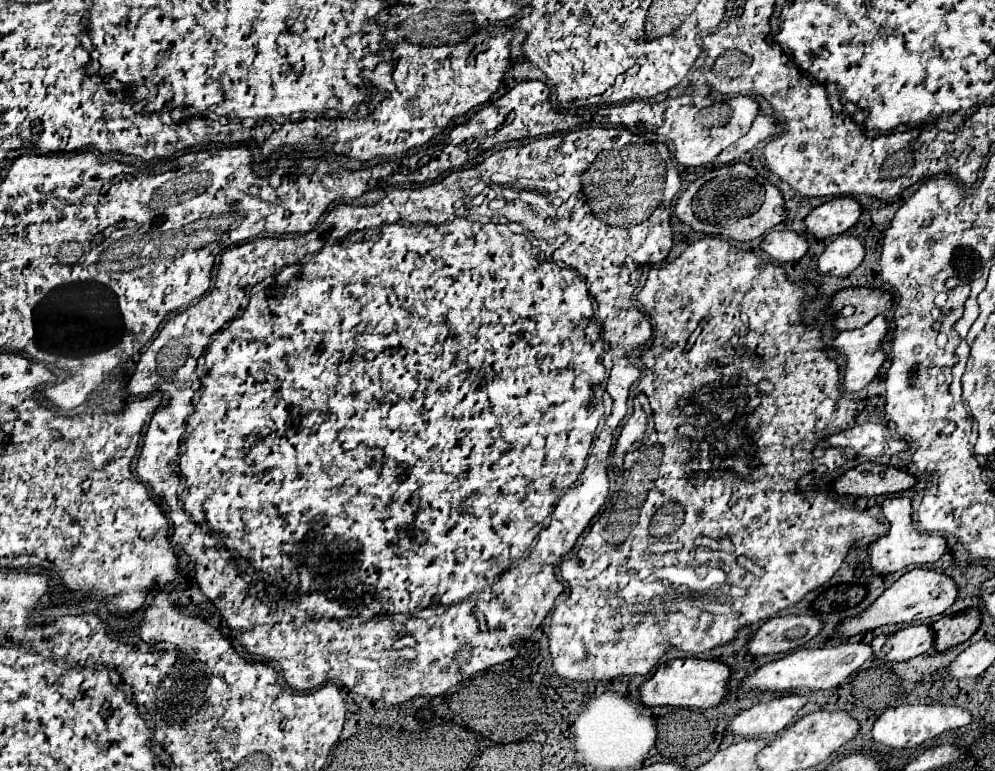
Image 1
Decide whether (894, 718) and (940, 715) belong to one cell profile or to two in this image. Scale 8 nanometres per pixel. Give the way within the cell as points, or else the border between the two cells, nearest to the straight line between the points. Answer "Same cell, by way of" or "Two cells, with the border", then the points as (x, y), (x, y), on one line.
Same cell, by way of (917, 714)

